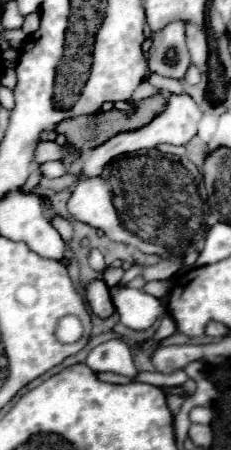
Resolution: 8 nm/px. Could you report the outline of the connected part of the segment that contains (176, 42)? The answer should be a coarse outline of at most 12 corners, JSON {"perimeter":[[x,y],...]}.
{"perimeter":[[185,25],[153,35],[149,69],[183,79],[191,65]]}

